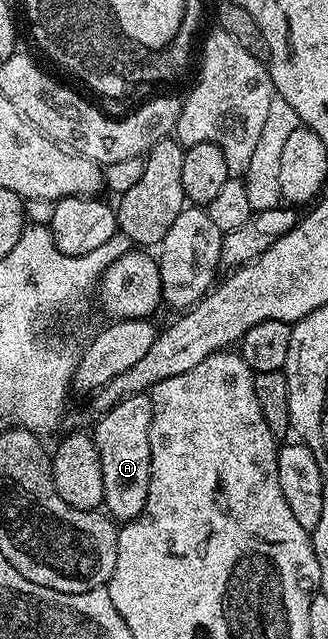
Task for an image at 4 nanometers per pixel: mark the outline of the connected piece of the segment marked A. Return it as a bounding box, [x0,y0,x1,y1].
[94,393,152,524]

